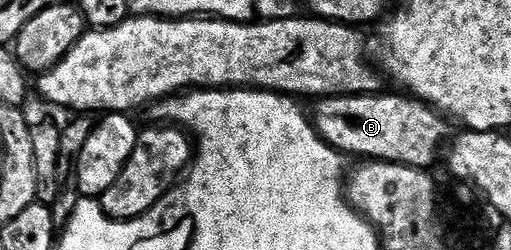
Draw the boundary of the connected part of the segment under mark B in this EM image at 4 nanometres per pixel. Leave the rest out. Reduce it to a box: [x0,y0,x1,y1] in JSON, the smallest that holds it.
[310,93,450,169]

